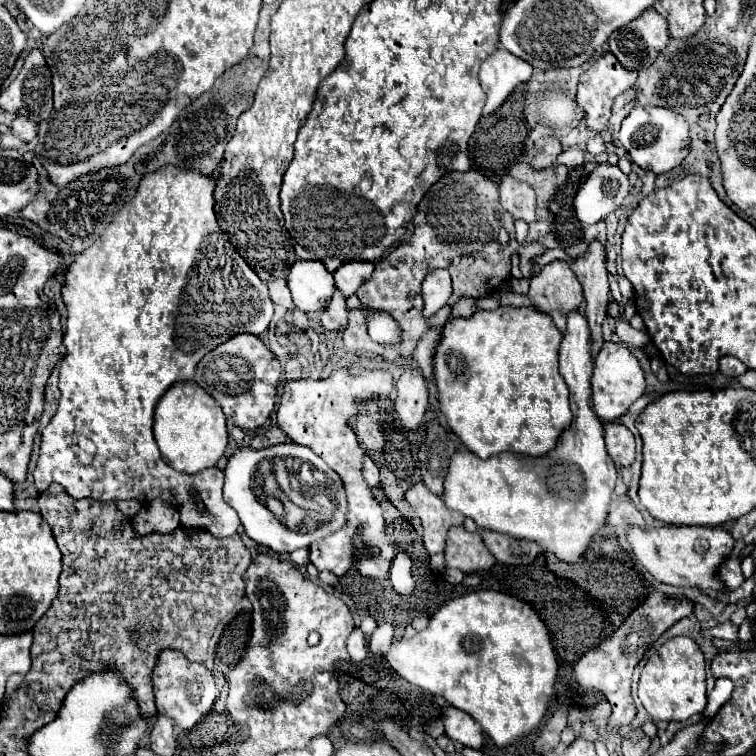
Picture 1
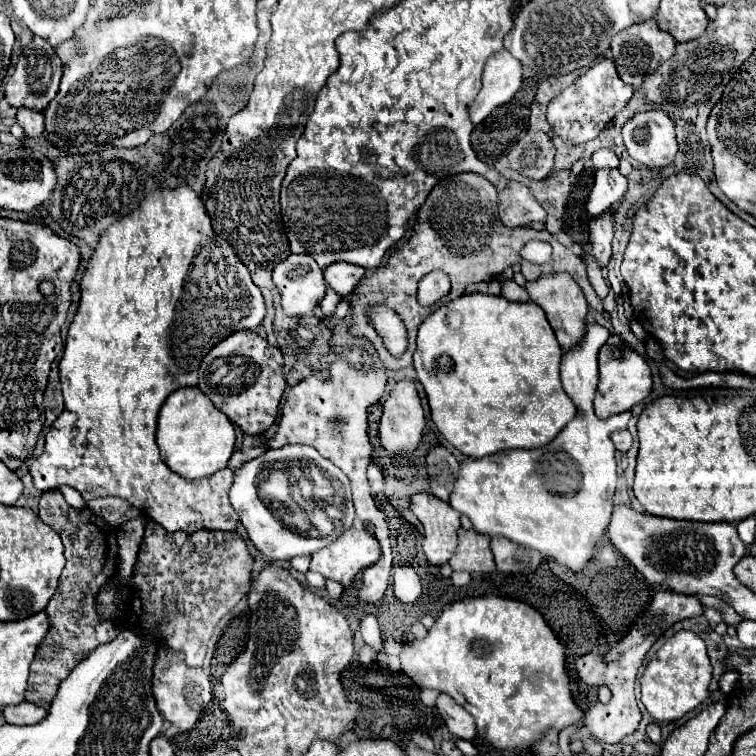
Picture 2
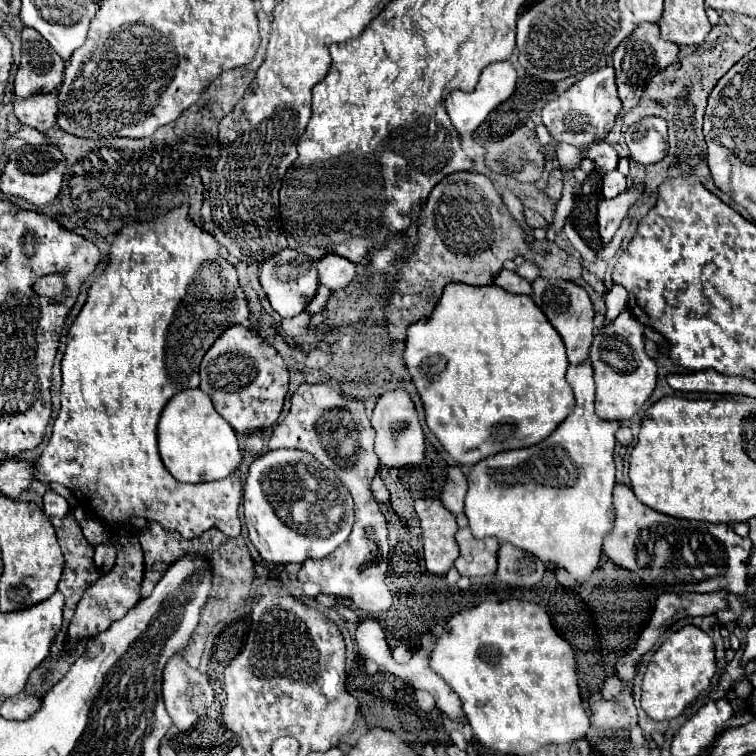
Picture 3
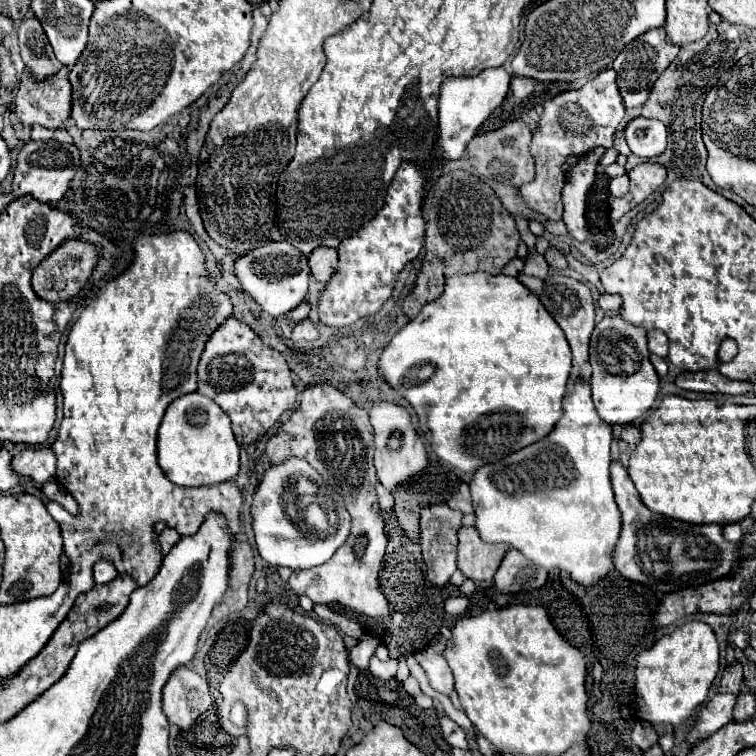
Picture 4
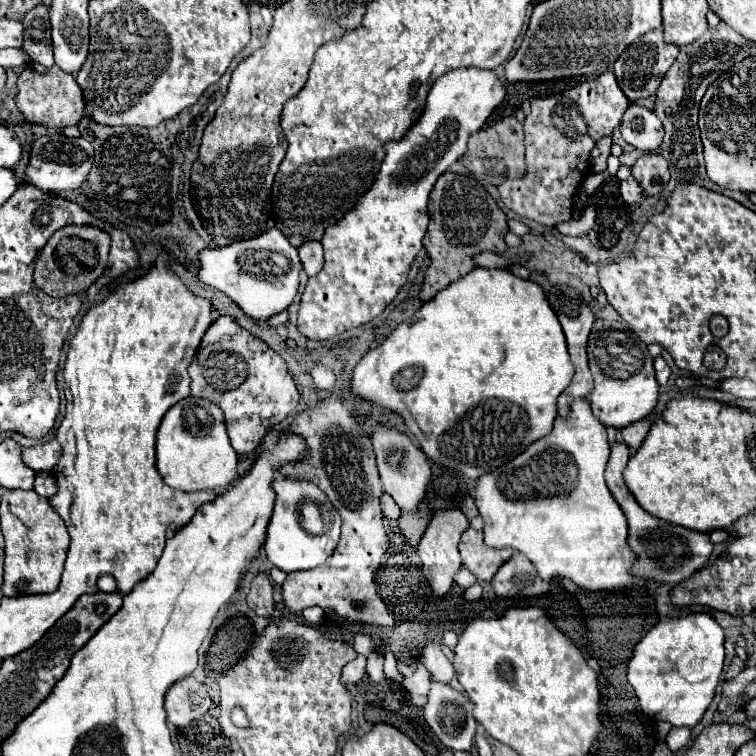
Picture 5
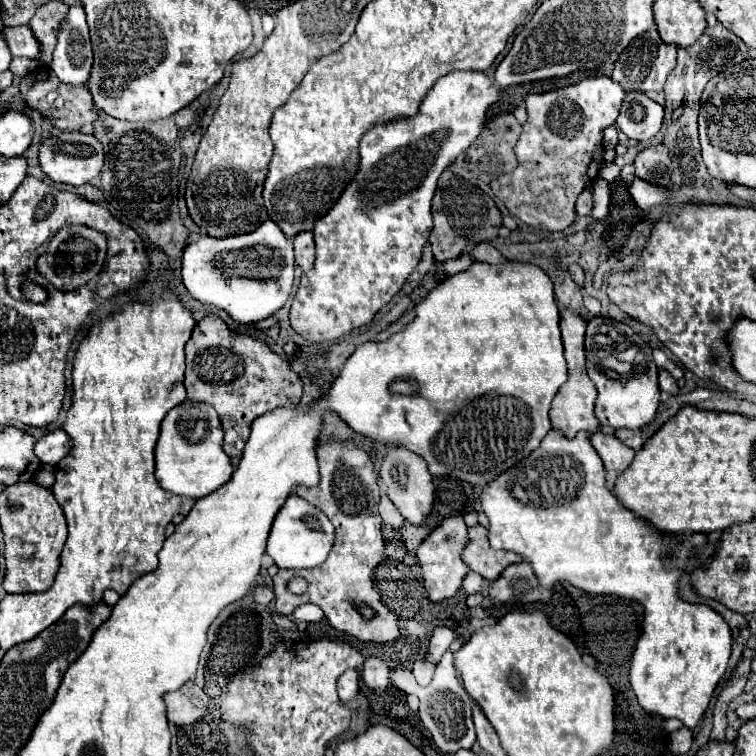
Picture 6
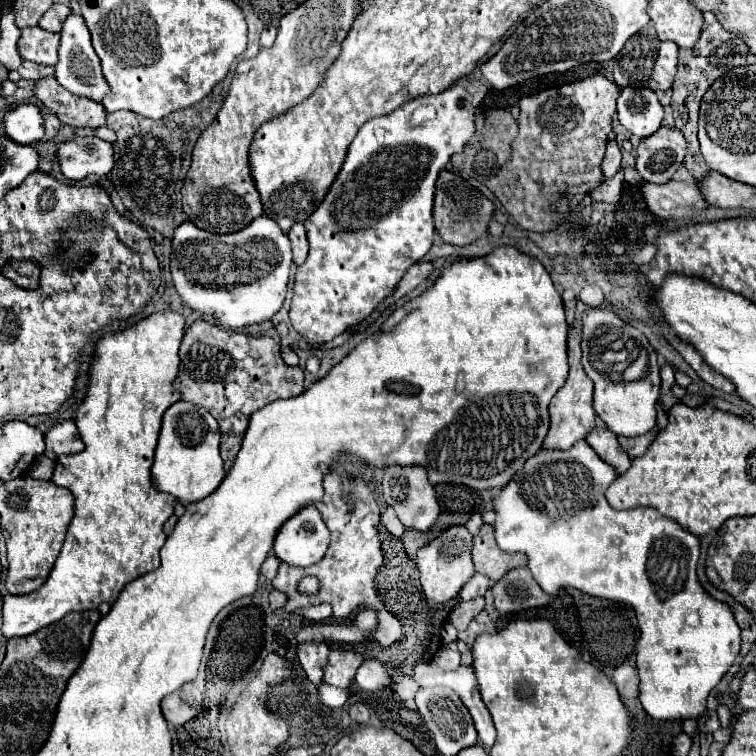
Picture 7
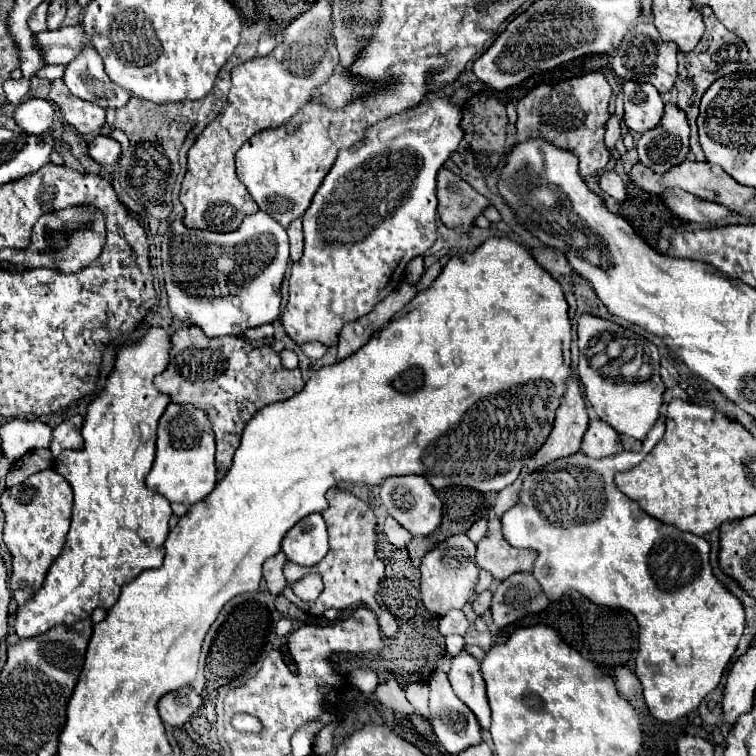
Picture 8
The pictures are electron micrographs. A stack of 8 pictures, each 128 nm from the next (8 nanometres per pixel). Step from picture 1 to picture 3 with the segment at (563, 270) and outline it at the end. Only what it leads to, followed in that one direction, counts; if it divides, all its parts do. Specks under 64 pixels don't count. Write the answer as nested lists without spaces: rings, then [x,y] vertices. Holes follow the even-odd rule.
[[[536,278],[532,282],[534,288],[534,302],[540,306],[540,310],[548,316],[550,324],[558,330],[558,334],[564,340],[566,352],[568,352],[568,362],[572,366],[582,364],[588,358],[588,348],[592,342],[592,330],[594,330],[594,306],[588,296],[588,292],[570,282],[570,280],[548,280],[548,278]]]

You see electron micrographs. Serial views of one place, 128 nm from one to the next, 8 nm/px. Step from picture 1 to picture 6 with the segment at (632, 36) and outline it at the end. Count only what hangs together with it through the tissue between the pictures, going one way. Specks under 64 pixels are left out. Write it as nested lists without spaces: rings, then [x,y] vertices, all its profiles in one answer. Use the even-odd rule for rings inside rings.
[[[656,28],[644,32],[642,36],[636,36],[632,44],[618,56],[612,72],[612,80],[616,80],[626,92],[636,90],[636,92],[662,92],[664,82],[672,68],[676,66],[676,46],[666,44],[660,40]]]

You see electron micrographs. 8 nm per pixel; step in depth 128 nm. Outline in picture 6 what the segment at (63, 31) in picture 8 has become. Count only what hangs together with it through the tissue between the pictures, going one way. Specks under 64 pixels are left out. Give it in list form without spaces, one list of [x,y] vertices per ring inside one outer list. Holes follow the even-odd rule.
[[[6,26],[4,38],[6,38],[6,44],[8,44],[12,56],[26,56],[26,58],[40,60],[42,48],[40,48],[36,36],[32,36],[32,30],[28,26],[14,26],[14,28]]]

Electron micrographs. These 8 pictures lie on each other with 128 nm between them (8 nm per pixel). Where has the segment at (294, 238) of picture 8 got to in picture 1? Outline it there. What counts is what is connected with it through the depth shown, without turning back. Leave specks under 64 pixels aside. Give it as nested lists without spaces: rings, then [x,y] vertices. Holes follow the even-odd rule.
[[[348,262],[348,264],[342,264],[332,276],[334,276],[336,288],[344,296],[352,296],[356,288],[370,278],[372,272],[374,272],[372,262]]]

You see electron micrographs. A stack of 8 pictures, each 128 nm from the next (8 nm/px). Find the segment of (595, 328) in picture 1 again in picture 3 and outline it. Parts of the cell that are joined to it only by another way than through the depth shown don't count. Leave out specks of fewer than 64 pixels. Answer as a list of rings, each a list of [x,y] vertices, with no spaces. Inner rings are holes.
[[[632,184],[620,196],[600,202],[600,206],[598,206],[598,232],[600,232],[600,238],[604,244],[610,242],[610,238],[618,230],[620,222],[626,218],[630,206],[634,206],[634,202],[640,200],[644,188],[646,188],[644,184]]]

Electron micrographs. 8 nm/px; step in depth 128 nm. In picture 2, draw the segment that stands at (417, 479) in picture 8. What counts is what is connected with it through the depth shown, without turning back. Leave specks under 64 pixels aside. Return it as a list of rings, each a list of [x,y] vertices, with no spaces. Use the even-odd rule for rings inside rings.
[[[400,380],[382,406],[380,444],[388,454],[414,452],[426,426],[422,404],[412,380]]]

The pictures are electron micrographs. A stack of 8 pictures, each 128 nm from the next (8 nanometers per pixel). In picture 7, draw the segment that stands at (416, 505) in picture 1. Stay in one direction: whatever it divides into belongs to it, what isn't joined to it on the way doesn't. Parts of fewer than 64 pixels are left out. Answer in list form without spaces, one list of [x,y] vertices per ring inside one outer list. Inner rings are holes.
[[[454,526],[444,530],[438,538],[434,538],[430,544],[418,550],[418,568],[422,570],[420,574],[420,592],[424,592],[424,600],[428,606],[446,606],[448,602],[458,598],[460,588],[472,578],[474,574],[474,564],[472,564],[472,534],[464,526]],[[462,546],[462,548],[458,548]],[[454,566],[454,568],[452,568]],[[458,566],[458,568],[456,568]]]

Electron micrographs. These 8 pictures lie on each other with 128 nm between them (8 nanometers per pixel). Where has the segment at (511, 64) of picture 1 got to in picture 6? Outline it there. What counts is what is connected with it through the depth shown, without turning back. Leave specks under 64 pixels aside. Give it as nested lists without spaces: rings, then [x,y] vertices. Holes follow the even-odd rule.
[[[456,70],[456,72],[450,72],[446,76],[442,76],[434,86],[432,90],[426,94],[426,98],[422,100],[420,104],[420,110],[416,116],[410,118],[410,124],[414,124],[412,130],[406,130],[406,122],[402,120],[390,120],[390,122],[384,122],[384,124],[376,124],[372,126],[366,136],[362,136],[360,140],[360,164],[358,164],[358,170],[356,170],[356,176],[352,178],[352,182],[348,184],[348,188],[344,188],[344,192],[340,194],[340,200],[336,200],[336,204],[314,224],[314,242],[316,242],[316,260],[314,260],[314,266],[302,274],[300,278],[300,286],[298,286],[298,294],[292,302],[292,308],[290,308],[290,324],[292,328],[304,336],[306,340],[310,342],[330,342],[330,340],[338,340],[340,336],[348,334],[350,330],[354,328],[360,328],[360,326],[366,326],[372,322],[374,314],[384,308],[404,286],[406,278],[414,272],[414,268],[418,266],[420,258],[422,258],[422,248],[426,246],[428,242],[428,236],[432,232],[432,214],[430,214],[430,202],[432,202],[432,196],[434,196],[434,190],[436,190],[436,182],[440,178],[440,174],[446,170],[448,164],[452,164],[456,160],[458,154],[462,154],[474,140],[476,136],[480,134],[482,126],[484,126],[484,120],[486,120],[486,108],[490,104],[494,104],[498,100],[498,90],[494,86],[494,82],[482,74],[482,72],[464,72],[464,70]]]

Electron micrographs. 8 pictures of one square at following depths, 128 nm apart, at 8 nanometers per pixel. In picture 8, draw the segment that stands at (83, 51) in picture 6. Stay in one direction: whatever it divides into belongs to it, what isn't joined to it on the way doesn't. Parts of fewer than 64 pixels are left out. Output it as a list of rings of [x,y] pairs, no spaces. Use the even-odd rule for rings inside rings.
[[[88,48],[66,66],[64,82],[74,96],[102,108],[118,110],[130,100],[130,94],[118,84],[112,84],[112,80],[106,76],[102,60],[94,48]]]

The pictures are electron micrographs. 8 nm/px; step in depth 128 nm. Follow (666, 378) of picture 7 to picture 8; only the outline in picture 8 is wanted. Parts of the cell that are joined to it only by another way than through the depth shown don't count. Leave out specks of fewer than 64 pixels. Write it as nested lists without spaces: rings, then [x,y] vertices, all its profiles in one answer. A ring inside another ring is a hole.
[[[659,416],[638,454],[618,452],[594,460],[576,452],[526,476],[518,504],[502,516],[502,532],[512,546],[534,548],[538,552],[532,574],[550,602],[560,600],[568,590],[576,590],[598,606],[624,608],[634,614],[640,630],[634,672],[642,682],[646,706],[654,718],[674,722],[698,708],[698,704],[720,684],[722,672],[744,632],[746,614],[742,602],[714,576],[710,566],[710,544],[702,536],[682,532],[672,524],[662,524],[648,516],[636,502],[620,494],[614,484],[612,474],[636,466],[662,439],[665,420],[665,416]]]

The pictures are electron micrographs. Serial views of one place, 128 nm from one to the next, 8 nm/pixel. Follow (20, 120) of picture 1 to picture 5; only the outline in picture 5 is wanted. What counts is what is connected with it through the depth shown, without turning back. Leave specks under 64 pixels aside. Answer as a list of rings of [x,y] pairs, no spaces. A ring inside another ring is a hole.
[[[28,64],[24,72],[18,76],[18,94],[16,106],[22,110],[28,122],[42,124],[54,130],[62,130],[72,124],[80,124],[86,114],[86,102],[82,88],[78,86],[72,74],[62,72],[60,68],[44,68],[42,64]]]

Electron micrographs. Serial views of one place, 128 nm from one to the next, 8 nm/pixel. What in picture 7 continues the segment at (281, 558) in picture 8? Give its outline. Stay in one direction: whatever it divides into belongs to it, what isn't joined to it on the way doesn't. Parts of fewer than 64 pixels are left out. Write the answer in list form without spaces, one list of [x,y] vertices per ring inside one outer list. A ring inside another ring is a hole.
[[[270,554],[270,556],[264,560],[264,564],[262,564],[262,574],[264,574],[268,580],[274,580],[274,578],[276,578],[276,572],[278,572],[278,566],[280,566],[280,560],[278,560],[274,554]]]

